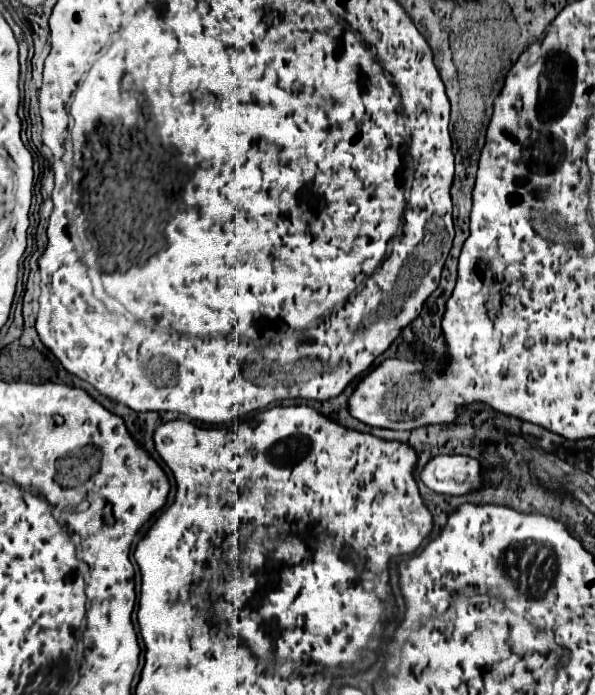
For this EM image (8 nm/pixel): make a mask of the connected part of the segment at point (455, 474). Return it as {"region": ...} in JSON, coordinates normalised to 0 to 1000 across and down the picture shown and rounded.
{"region":[[[729,656],[706,676],[709,694],[736,711],[783,711],[810,696],[807,665],[790,656]]]}

